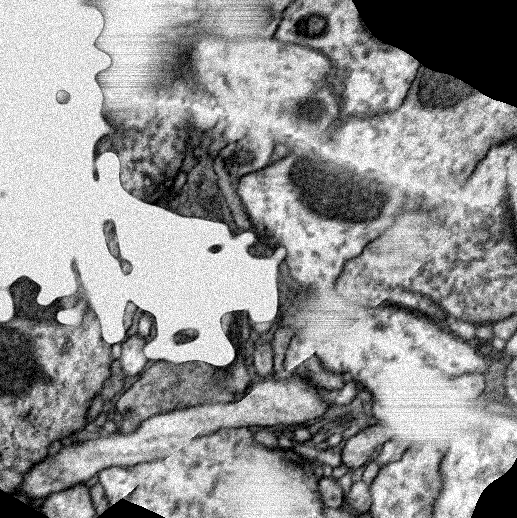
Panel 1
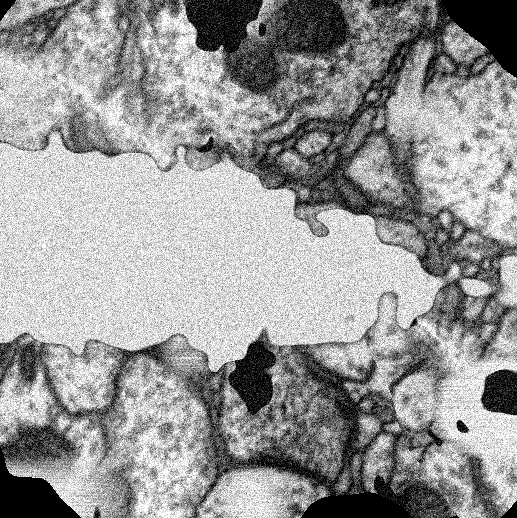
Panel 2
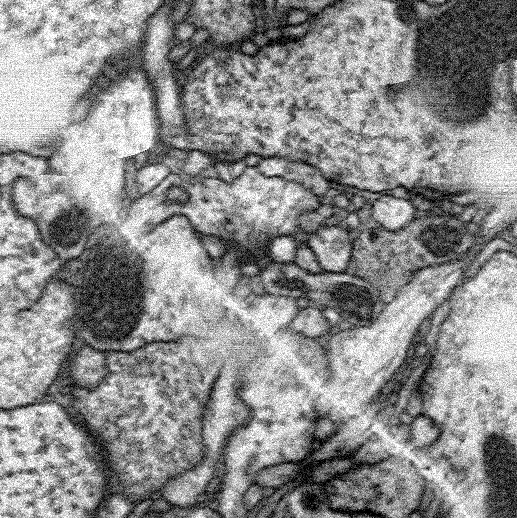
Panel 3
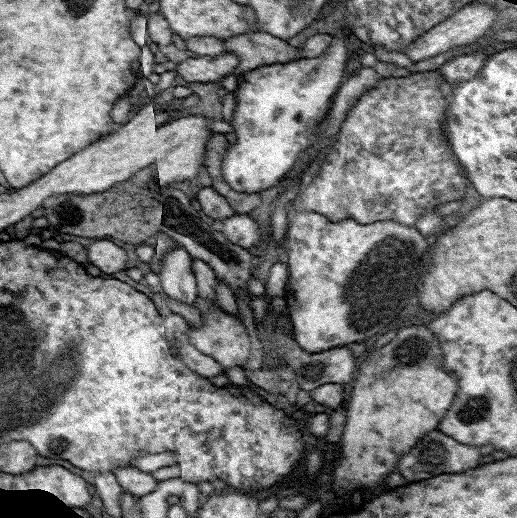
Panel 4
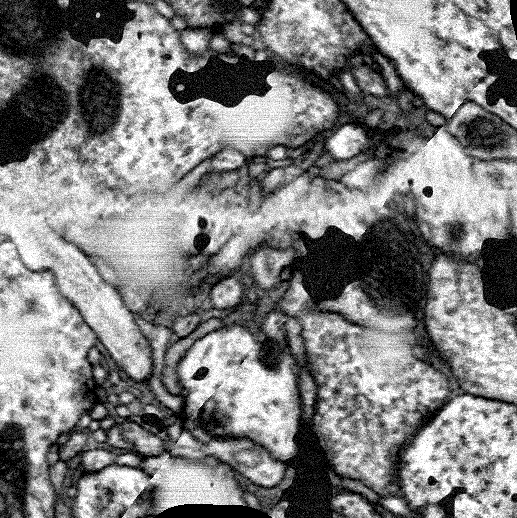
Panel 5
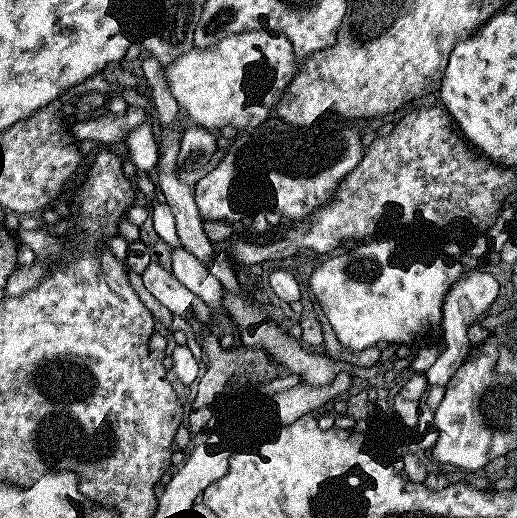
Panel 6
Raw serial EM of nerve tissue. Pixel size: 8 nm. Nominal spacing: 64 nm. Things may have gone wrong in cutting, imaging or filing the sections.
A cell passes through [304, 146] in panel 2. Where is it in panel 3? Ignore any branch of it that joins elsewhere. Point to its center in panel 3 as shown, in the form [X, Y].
[392, 213]

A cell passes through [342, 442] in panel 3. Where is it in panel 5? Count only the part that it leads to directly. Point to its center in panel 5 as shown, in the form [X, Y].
[125, 436]

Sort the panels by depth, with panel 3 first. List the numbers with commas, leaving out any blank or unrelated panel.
3, 4, 1, 5, 6, 2

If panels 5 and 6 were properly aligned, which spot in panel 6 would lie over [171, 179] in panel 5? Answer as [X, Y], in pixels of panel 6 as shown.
[147, 323]

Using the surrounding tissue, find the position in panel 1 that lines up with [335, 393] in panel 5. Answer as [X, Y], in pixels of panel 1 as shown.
[437, 278]

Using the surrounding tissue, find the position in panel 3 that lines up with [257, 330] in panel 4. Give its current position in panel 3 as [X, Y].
[231, 214]

